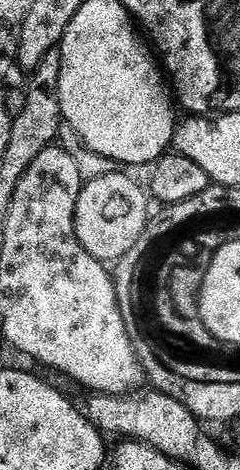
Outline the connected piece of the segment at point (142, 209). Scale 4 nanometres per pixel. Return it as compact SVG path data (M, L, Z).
M113 170L117 172L107 172L105 174L101 174L89 181L89 179L82 185L81 192L79 194L79 201L76 202L75 206L75 222L73 223L73 226L75 228L76 232L76 240L79 242L81 246L87 251L93 258L95 258L97 261L104 263L104 264L113 264L117 261L121 260L122 257L124 257L127 253L132 252L134 248L135 242L141 240L142 232L146 228L146 222L149 217L149 213L151 208L148 208L147 202L149 203L148 195L146 194L146 191L144 190L144 187L141 185L141 187L131 178L129 178L125 174L121 174L119 170Z

